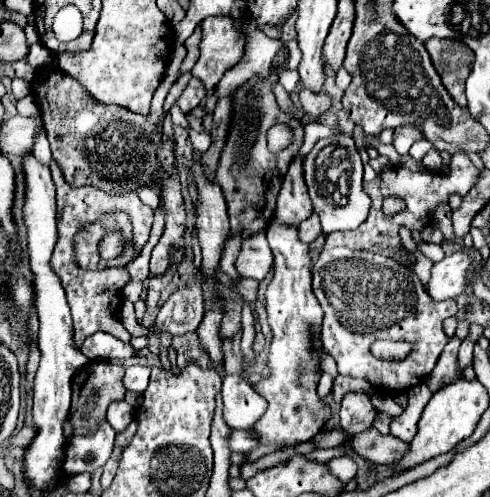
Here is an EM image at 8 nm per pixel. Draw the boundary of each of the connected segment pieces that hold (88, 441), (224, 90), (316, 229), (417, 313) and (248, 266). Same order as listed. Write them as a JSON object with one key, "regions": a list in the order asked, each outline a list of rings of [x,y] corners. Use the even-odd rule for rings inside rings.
{"regions":[[[[106,422],[98,426],[94,436],[72,438],[66,444],[66,458],[62,466],[62,478],[68,478],[78,472],[92,472],[106,464],[112,454],[116,432]]],[[[250,18],[244,20],[244,36],[246,36],[246,48],[244,48],[242,62],[236,64],[234,68],[230,68],[218,82],[218,86],[214,90],[214,94],[218,98],[232,94],[234,88],[244,84],[252,76],[266,74],[274,56],[284,46],[284,42],[280,42],[280,40],[268,38],[262,32],[254,32],[254,22],[250,22]]],[[[312,214],[308,220],[304,220],[302,224],[300,224],[300,238],[304,240],[304,242],[314,242],[318,236],[322,234],[322,228],[320,228],[320,218],[316,216],[316,214]]],[[[322,250],[312,268],[312,276],[312,290],[324,310],[322,346],[326,354],[336,360],[342,376],[362,378],[386,392],[410,390],[430,376],[438,356],[448,344],[442,322],[458,312],[456,300],[432,300],[412,268],[366,250]],[[384,338],[410,342],[412,352],[404,360],[376,360],[370,346]]],[[[258,232],[258,234],[250,236],[248,240],[244,240],[240,256],[236,260],[236,270],[244,278],[264,280],[272,268],[272,262],[274,260],[272,260],[272,252],[266,242],[266,236],[262,236]]]]}

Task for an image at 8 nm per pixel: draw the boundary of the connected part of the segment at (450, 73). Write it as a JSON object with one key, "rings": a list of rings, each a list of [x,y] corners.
{"rings":[[[430,38],[426,42],[426,50],[432,56],[432,64],[438,70],[442,84],[454,98],[458,106],[466,106],[464,82],[472,70],[474,52],[458,40],[440,40]]]}

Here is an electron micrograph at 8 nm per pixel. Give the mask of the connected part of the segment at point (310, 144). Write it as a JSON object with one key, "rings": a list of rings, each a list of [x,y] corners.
{"rings":[[[314,122],[307,124],[305,127],[303,145],[301,146],[295,158],[298,158],[300,156],[302,157],[307,156],[314,147],[314,144],[320,138],[326,138],[328,136],[336,136],[336,134],[339,133],[341,133],[341,131],[338,128],[331,127],[323,123]]]}

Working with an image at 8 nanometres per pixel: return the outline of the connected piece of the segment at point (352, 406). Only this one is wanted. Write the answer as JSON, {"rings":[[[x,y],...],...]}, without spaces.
{"rings":[[[346,394],[340,408],[340,426],[352,436],[372,426],[376,418],[376,410],[366,394]]]}

